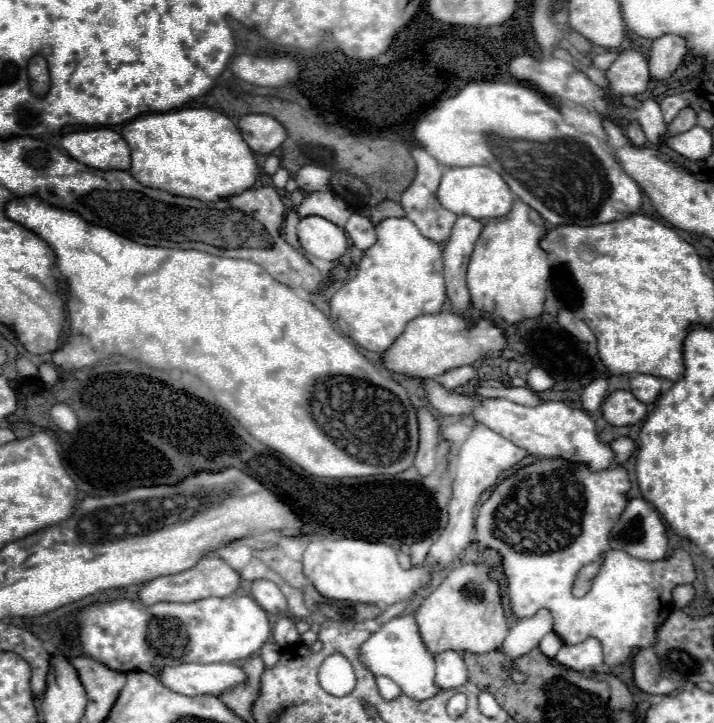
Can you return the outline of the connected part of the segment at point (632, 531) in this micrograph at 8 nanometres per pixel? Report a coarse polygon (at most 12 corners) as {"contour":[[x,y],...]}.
{"contour":[[628,499],[610,547],[636,559],[668,557],[660,513]]}

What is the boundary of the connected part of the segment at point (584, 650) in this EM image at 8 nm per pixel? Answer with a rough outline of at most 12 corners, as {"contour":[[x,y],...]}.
{"contour":[[598,639],[564,645],[556,661],[588,671],[602,663]]}

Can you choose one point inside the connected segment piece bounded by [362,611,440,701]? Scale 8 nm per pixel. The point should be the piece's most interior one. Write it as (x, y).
(397, 651)

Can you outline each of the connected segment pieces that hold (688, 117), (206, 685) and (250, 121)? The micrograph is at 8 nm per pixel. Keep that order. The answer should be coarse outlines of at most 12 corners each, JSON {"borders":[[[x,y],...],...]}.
{"borders":[[[692,107],[676,115],[668,125],[672,135],[684,133],[696,125],[696,111]],[[180,663],[156,675],[182,695],[218,695],[244,683],[234,663]],[[244,115],[238,129],[256,155],[272,155],[286,129],[270,115]]]}

